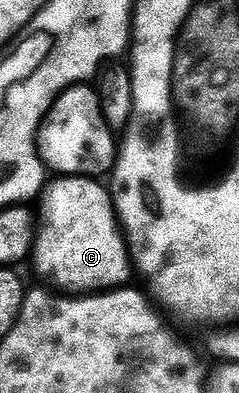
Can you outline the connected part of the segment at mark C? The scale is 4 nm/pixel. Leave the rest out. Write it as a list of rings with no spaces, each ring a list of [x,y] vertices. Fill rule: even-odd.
[[[58,176],[51,179],[46,187],[42,189],[40,202],[42,202],[42,216],[40,212],[40,231],[37,233],[34,241],[34,250],[32,253],[32,265],[43,276],[47,285],[53,286],[55,289],[61,290],[66,294],[97,294],[107,290],[117,290],[123,286],[129,285],[130,272],[132,276],[132,257],[128,247],[128,241],[120,227],[118,213],[114,211],[114,197],[111,189],[102,185],[101,179],[93,176]]]

